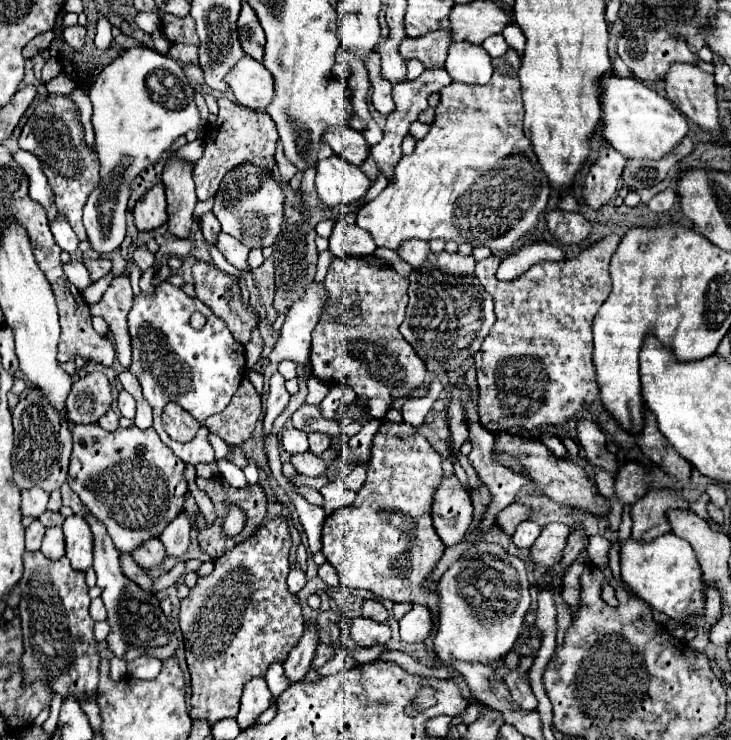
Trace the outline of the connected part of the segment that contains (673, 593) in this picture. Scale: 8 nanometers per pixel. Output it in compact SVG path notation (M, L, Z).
M664 534L654 538L652 542L628 538L620 546L620 576L628 584L628 588L654 610L684 620L690 614L704 614L704 598L702 598L702 570L698 566L696 554L692 546L680 540L674 534Z

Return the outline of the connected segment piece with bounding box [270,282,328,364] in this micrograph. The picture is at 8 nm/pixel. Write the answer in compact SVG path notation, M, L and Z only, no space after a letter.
M312 282L304 296L290 306L280 330L280 340L270 354L270 362L294 360L304 364L310 358L310 334L320 320L320 312L324 312L324 300L328 300L324 284Z

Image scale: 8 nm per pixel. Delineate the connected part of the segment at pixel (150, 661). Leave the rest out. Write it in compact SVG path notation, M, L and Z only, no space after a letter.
M148 654L138 656L136 660L128 662L128 674L134 678L144 678L144 680L156 678L156 674L160 674L160 668L162 668L162 662Z

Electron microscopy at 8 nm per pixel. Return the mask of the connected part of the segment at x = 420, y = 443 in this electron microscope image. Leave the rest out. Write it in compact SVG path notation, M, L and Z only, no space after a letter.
M382 420L378 432L372 438L372 448L366 458L358 456L356 452L340 452L338 454L338 464L348 464L354 462L358 466L360 462L366 464L366 480L362 488L356 492L356 500L332 514L326 516L322 524L322 554L326 560L336 570L339 583L346 588L362 588L370 590L380 598L392 600L392 602L420 602L428 606L438 622L438 598L436 590L432 584L428 590L420 588L420 584L426 580L434 564L440 560L444 552L444 542L436 534L432 526L432 498L436 492L436 486L440 482L442 466L440 466L440 456L432 450L432 446L426 442L426 438L418 432L418 428L408 426L406 422L392 424L388 420Z

